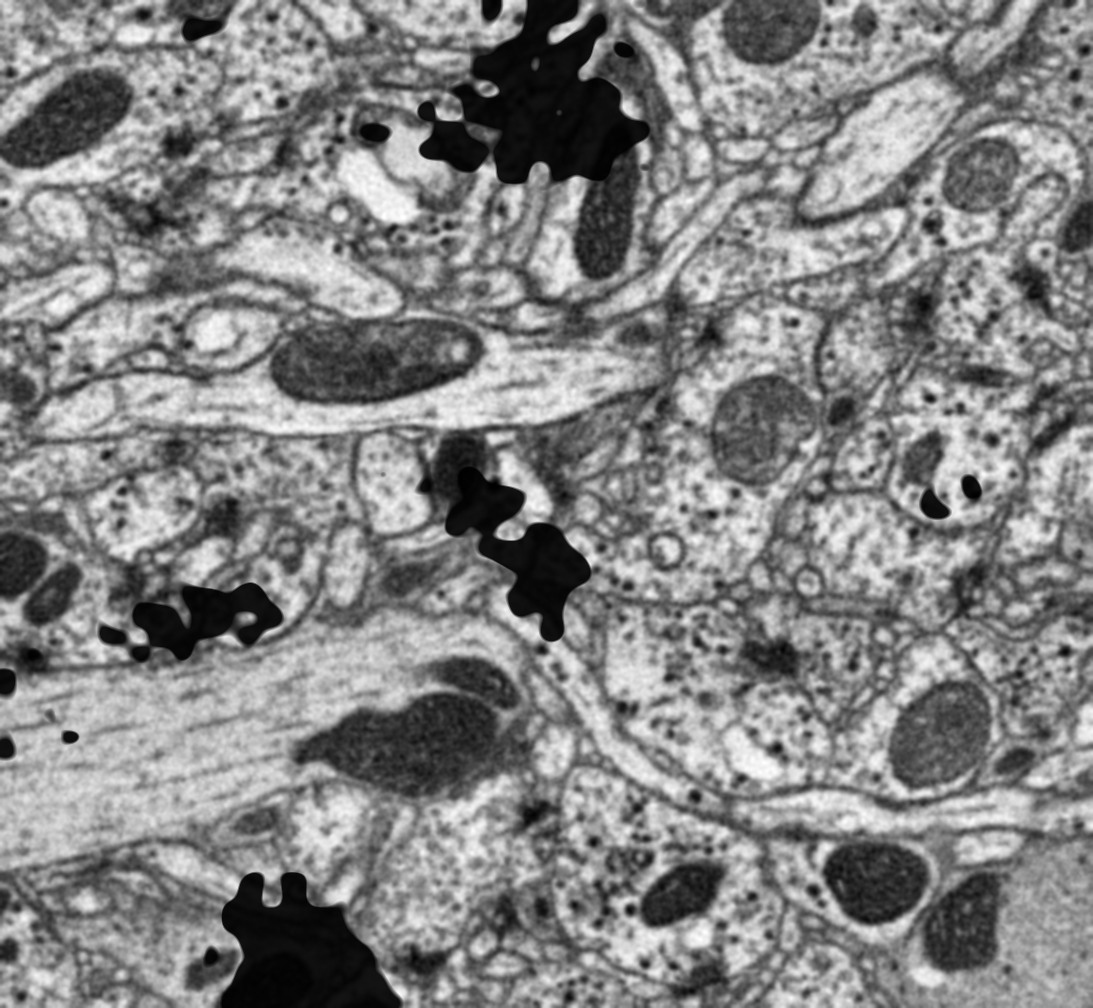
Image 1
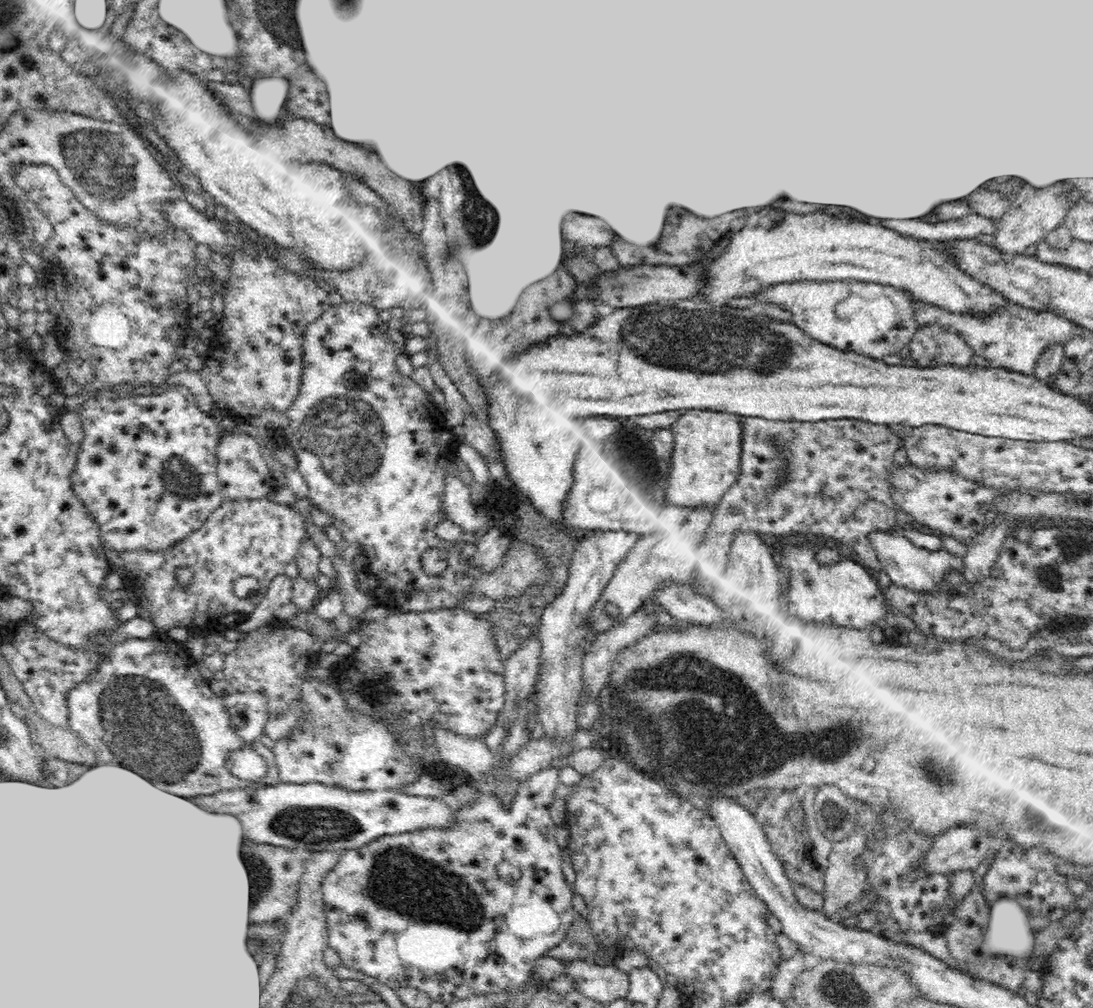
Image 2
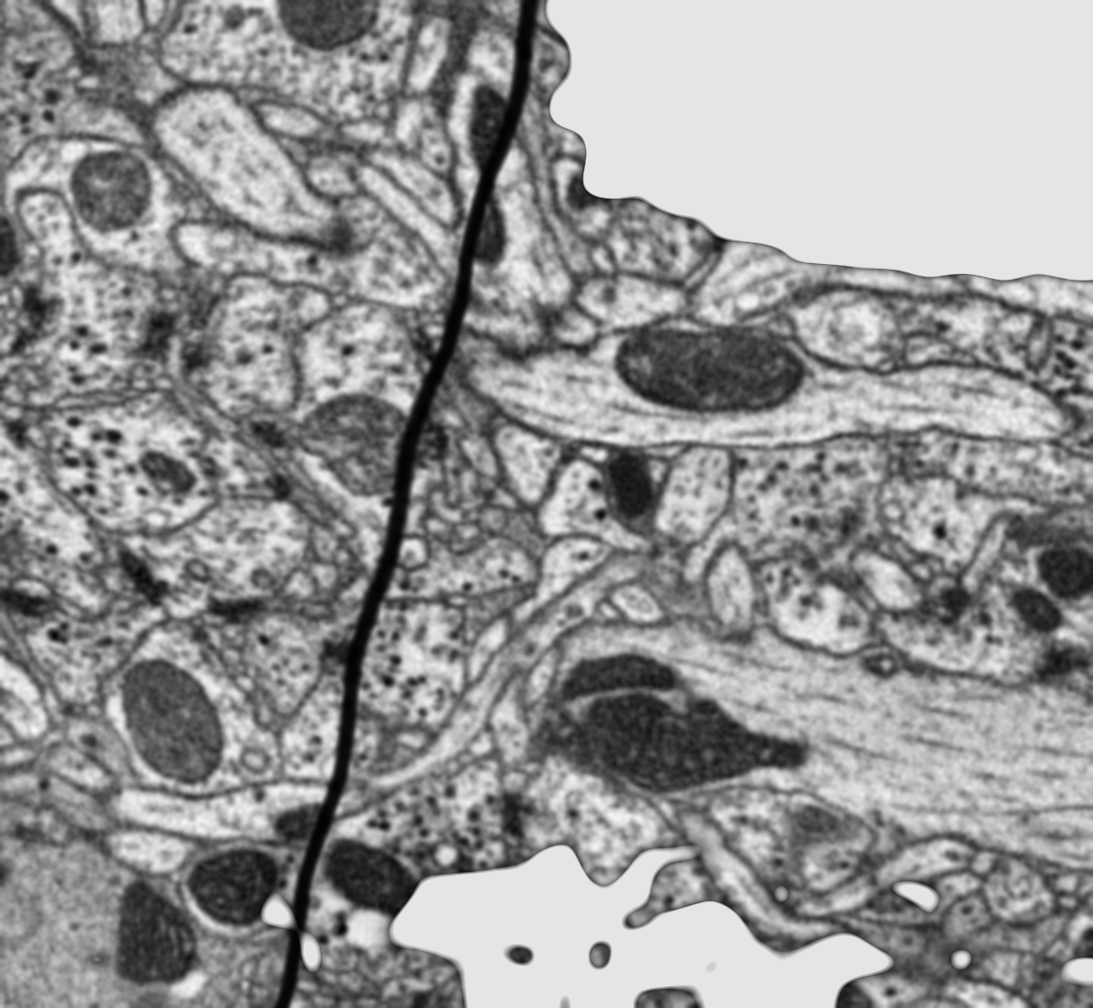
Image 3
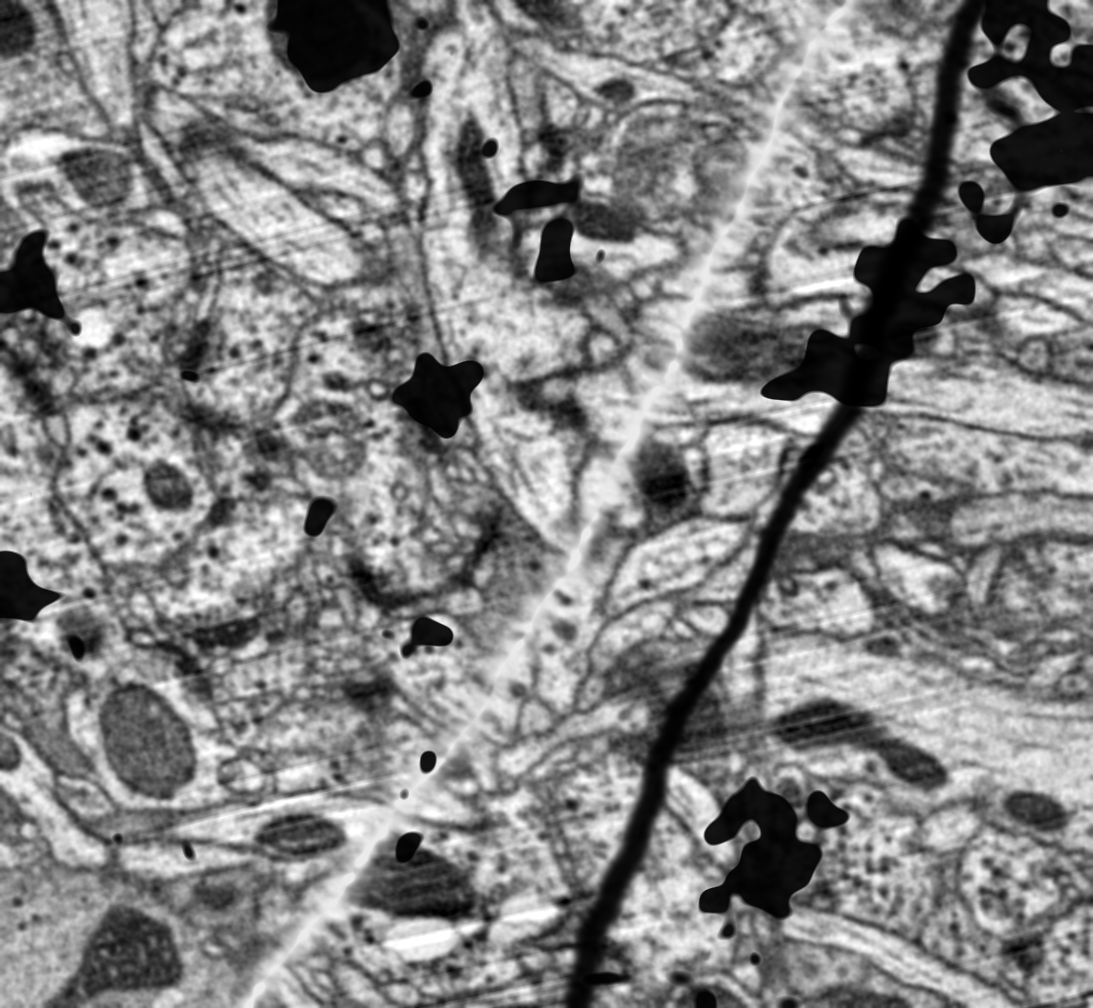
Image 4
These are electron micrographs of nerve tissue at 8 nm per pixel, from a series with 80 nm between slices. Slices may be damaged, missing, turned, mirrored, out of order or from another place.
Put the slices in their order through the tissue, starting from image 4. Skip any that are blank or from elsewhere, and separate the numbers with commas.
4, 2, 3, 1

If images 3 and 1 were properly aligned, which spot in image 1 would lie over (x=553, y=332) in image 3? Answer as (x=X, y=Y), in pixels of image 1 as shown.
(x=541, y=326)

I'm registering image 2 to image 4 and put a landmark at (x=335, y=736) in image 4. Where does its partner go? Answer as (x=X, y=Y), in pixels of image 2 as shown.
(x=339, y=728)

